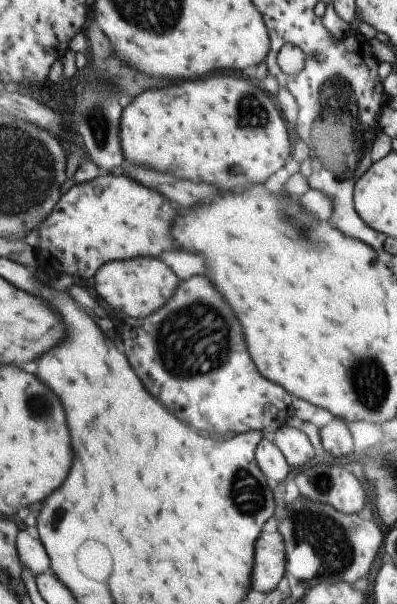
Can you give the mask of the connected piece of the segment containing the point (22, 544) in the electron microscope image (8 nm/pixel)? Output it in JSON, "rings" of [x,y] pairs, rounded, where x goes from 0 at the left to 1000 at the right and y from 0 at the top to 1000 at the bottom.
{"rings":[[[50,877],[40,899],[55,937],[83,947],[88,960],[118,949],[126,924],[111,901],[88,891],[88,884],[78,887],[68,877]]]}

